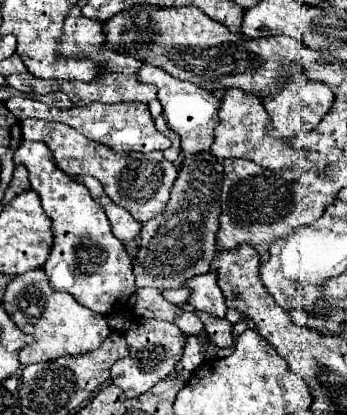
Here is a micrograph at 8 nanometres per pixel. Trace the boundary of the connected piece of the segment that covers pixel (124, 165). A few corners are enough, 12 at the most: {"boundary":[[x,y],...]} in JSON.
{"boundary":[[25,119],[63,173],[93,175],[139,223],[165,211],[177,167],[113,153],[73,127]]}

